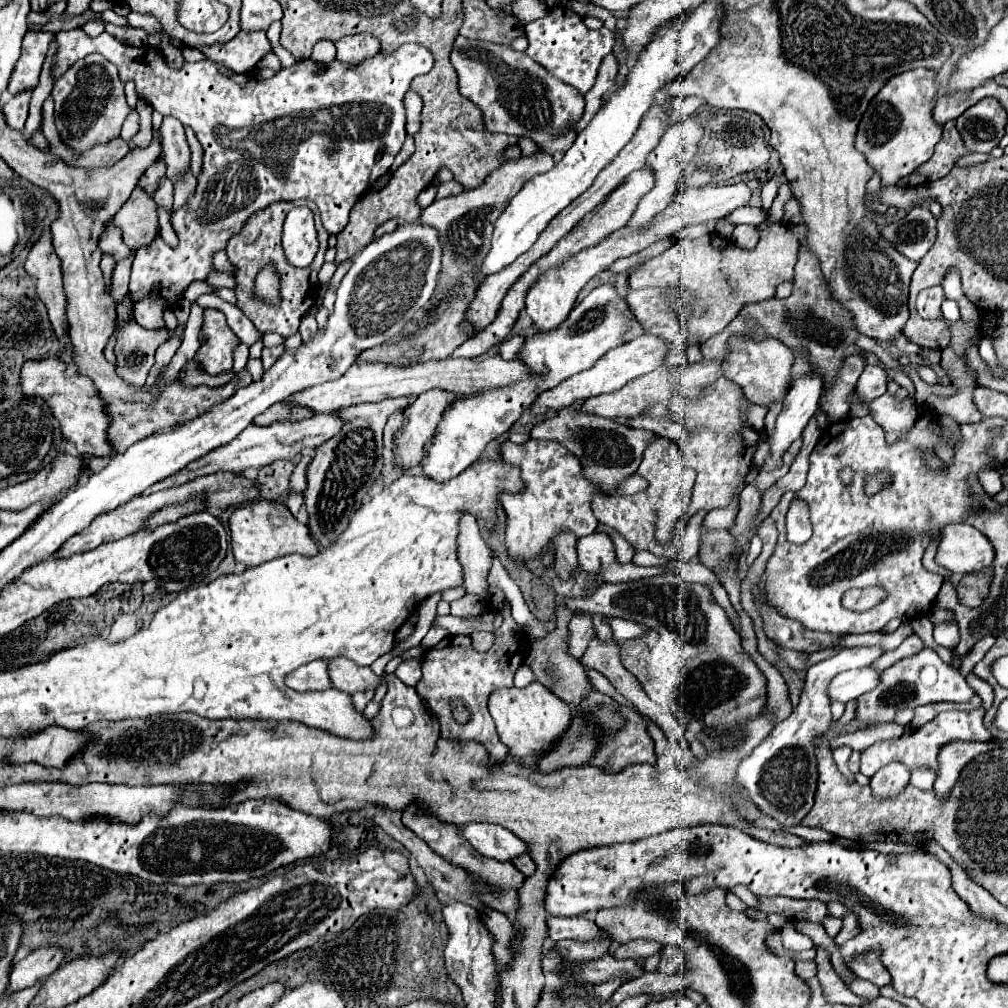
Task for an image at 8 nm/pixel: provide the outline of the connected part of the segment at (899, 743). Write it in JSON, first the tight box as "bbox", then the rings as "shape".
{"bbox":[861,705,991,777],"shape":[[[983,705],[973,711],[945,711],[945,713],[939,713],[927,725],[915,729],[911,735],[901,735],[899,739],[889,739],[889,741],[877,741],[861,753],[861,773],[867,777],[873,777],[883,765],[891,761],[899,761],[909,771],[917,767],[927,767],[937,775],[939,773],[937,755],[943,745],[951,741],[989,741],[991,739],[991,733],[983,727],[983,715],[985,715]]]}

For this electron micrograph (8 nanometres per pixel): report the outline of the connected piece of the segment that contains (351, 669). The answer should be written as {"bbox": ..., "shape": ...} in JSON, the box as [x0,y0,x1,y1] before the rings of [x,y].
{"bbox":[327,657,381,695],"shape":[[[347,657],[327,659],[327,671],[331,677],[333,689],[345,691],[349,695],[377,687],[381,683],[381,679],[369,667],[359,667]]]}

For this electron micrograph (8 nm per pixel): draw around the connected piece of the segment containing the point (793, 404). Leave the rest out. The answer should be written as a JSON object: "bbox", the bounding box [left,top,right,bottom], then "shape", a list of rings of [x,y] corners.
{"bbox":[759,375,821,471],"shape":[[[807,375],[795,381],[783,401],[783,411],[775,421],[775,431],[767,437],[769,455],[761,463],[759,471],[773,471],[783,465],[783,453],[795,439],[801,437],[805,425],[817,411],[821,391],[819,375]]]}

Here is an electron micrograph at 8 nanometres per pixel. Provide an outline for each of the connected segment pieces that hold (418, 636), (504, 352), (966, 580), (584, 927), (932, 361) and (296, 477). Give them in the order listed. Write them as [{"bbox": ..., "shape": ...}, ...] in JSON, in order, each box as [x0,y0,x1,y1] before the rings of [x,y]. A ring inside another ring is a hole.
[{"bbox":[397,593,441,651],"shape":[[[435,593],[435,595],[431,595],[429,599],[425,599],[423,601],[423,605],[419,607],[419,623],[417,623],[417,629],[413,631],[413,637],[405,643],[399,643],[397,645],[397,651],[405,651],[405,649],[409,649],[409,647],[415,647],[415,645],[419,645],[421,643],[421,639],[427,635],[427,631],[431,629],[431,623],[433,623],[433,619],[437,617],[437,603],[439,603],[439,599],[441,599],[441,595],[439,593]]]},{"bbox":[500,336,524,360],"shape":[[[512,336],[505,339],[500,346],[500,355],[505,360],[514,359],[524,343],[524,338],[521,336]]]},{"bbox":[957,569,993,607],"shape":[[[983,569],[979,573],[971,573],[965,575],[959,583],[957,583],[957,595],[959,595],[959,603],[965,607],[979,607],[991,587],[993,581],[993,569]]]},{"bbox":[547,915,609,943],"shape":[[[547,915],[547,937],[557,943],[561,939],[579,939],[579,941],[591,941],[595,937],[609,939],[609,935],[599,929],[593,921],[585,917],[553,917]]]},{"bbox":[917,349,941,367],"shape":[[[921,349],[921,351],[917,353],[917,357],[919,357],[923,363],[927,363],[929,367],[935,367],[935,365],[939,365],[939,363],[941,363],[941,351]]]},{"bbox":[289,456,312,493],"shape":[[[312,456],[302,457],[301,461],[297,464],[294,469],[290,484],[289,491],[295,493],[303,493],[307,488],[306,470],[312,460]]]}]

